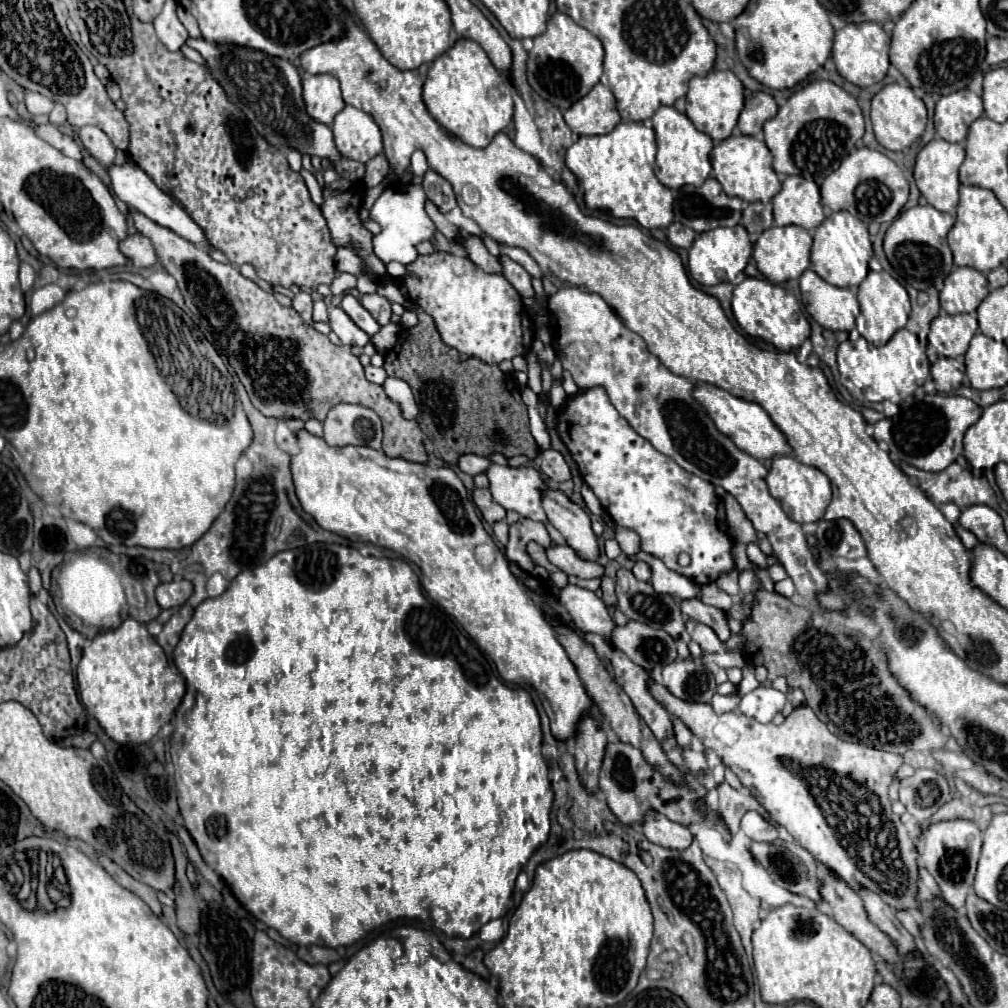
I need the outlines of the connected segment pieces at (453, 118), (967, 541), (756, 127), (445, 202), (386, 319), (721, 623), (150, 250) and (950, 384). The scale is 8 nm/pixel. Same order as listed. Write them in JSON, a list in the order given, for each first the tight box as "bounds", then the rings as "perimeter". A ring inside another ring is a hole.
[{"bounds":[424,39,514,147],"perimeter":[[[458,39],[444,55],[432,61],[428,69],[428,77],[424,81],[424,103],[430,115],[452,135],[464,141],[470,147],[488,147],[496,133],[500,133],[510,121],[514,113],[514,101],[508,85],[502,81],[502,73],[492,65],[488,55],[482,51],[478,43],[472,39]]]},{"bounds":[954,525,978,551],"perimeter":[[[954,525],[956,527],[956,533],[958,533],[958,537],[962,539],[962,543],[964,543],[964,547],[968,549],[968,551],[972,551],[976,545],[978,545],[978,539],[976,539],[976,535],[974,533],[970,533],[970,531],[966,531],[964,527],[960,527],[960,525]]]},{"bounds":[738,93,778,137],"perimeter":[[[746,93],[744,111],[740,113],[740,119],[738,119],[738,129],[744,135],[756,137],[762,133],[762,125],[766,123],[766,119],[774,119],[776,113],[778,113],[778,105],[776,105],[772,95],[768,95],[768,93]]]},{"bounds":[424,171,456,211],"perimeter":[[[428,171],[424,175],[424,191],[426,191],[426,197],[432,199],[440,211],[450,211],[452,207],[456,207],[456,197],[454,197],[454,191],[452,191],[452,185],[440,177],[436,171]]]},{"bounds":[360,293,392,325],"perimeter":[[[380,293],[362,295],[360,303],[372,313],[372,317],[374,317],[380,325],[390,323],[390,315],[392,315],[392,311],[390,311],[390,301],[388,301],[384,295],[380,295]]]},{"bounds":[680,599,730,641],"perimeter":[[[684,599],[680,603],[682,607],[682,613],[690,619],[696,619],[708,627],[712,627],[716,631],[716,635],[720,637],[720,641],[726,641],[730,637],[730,629],[728,629],[728,623],[726,623],[726,615],[722,609],[716,609],[716,607],[710,607],[706,603],[702,603],[700,599]]]},{"bounds":[120,233,158,269],"perimeter":[[[136,233],[136,235],[128,235],[122,243],[120,243],[120,251],[132,261],[134,267],[138,269],[146,269],[146,267],[154,267],[158,263],[158,255],[154,251],[154,245],[150,243],[148,237]]]},{"bounds":[932,357,964,393],"perimeter":[[[940,357],[932,365],[932,379],[936,383],[936,391],[938,393],[952,393],[952,391],[956,391],[962,385],[964,375],[964,357],[955,359]]]}]

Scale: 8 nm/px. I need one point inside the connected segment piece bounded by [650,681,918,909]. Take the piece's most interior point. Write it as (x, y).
(832, 796)

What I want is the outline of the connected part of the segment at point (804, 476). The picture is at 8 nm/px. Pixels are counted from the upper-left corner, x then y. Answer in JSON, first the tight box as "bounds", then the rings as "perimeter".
{"bounds":[766,455,832,523],"perimeter":[[[778,455],[772,461],[770,473],[766,477],[770,495],[780,503],[780,507],[786,511],[786,515],[796,521],[796,523],[816,523],[824,517],[824,511],[830,503],[832,489],[830,489],[830,479],[816,467],[804,465],[796,461],[790,455]]]}

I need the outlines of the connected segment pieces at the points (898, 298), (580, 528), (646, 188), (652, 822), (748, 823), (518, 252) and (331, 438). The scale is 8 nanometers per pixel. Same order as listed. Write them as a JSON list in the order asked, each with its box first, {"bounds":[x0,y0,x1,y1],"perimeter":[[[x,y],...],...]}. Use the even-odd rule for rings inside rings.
[{"bounds":[858,271,910,345],"perimeter":[[[886,271],[868,273],[868,277],[860,283],[858,303],[860,303],[860,319],[864,323],[864,327],[860,327],[862,337],[872,345],[886,345],[890,341],[890,337],[906,325],[908,315],[910,315],[910,297],[908,297],[906,289],[894,277],[890,277]]]},{"bounds":[542,487,598,559],"perimeter":[[[546,487],[542,491],[542,507],[548,523],[552,523],[566,537],[568,545],[582,559],[598,557],[598,543],[590,527],[590,517],[580,505],[576,505],[562,489]]]},{"bounds":[566,123,674,229],"perimeter":[[[620,123],[608,135],[580,137],[566,151],[566,167],[576,175],[588,209],[608,211],[616,219],[634,219],[646,229],[666,229],[674,219],[674,197],[652,171],[654,155],[654,129],[644,123]]]},{"bounds":[640,811,692,849],"perimeter":[[[646,811],[646,819],[640,827],[648,841],[668,849],[686,849],[692,843],[688,827],[666,819],[666,815],[658,815],[658,811]]]},{"bounds":[742,811,778,841],"perimeter":[[[748,811],[742,817],[742,831],[752,839],[752,841],[774,841],[778,837],[778,831],[774,825],[770,825],[766,819],[762,819],[756,811]]]},{"bounds":[502,245,534,267],"perimeter":[[[502,245],[502,253],[504,253],[506,257],[510,257],[510,259],[518,261],[522,267],[530,267],[530,265],[534,265],[534,261],[528,257],[528,253],[526,253],[526,251],[522,251],[522,249],[518,249],[518,247]]]},{"bounds":[324,403,382,449],"perimeter":[[[338,403],[324,419],[324,441],[334,447],[368,445],[380,449],[382,423],[380,417],[362,405]]]}]

